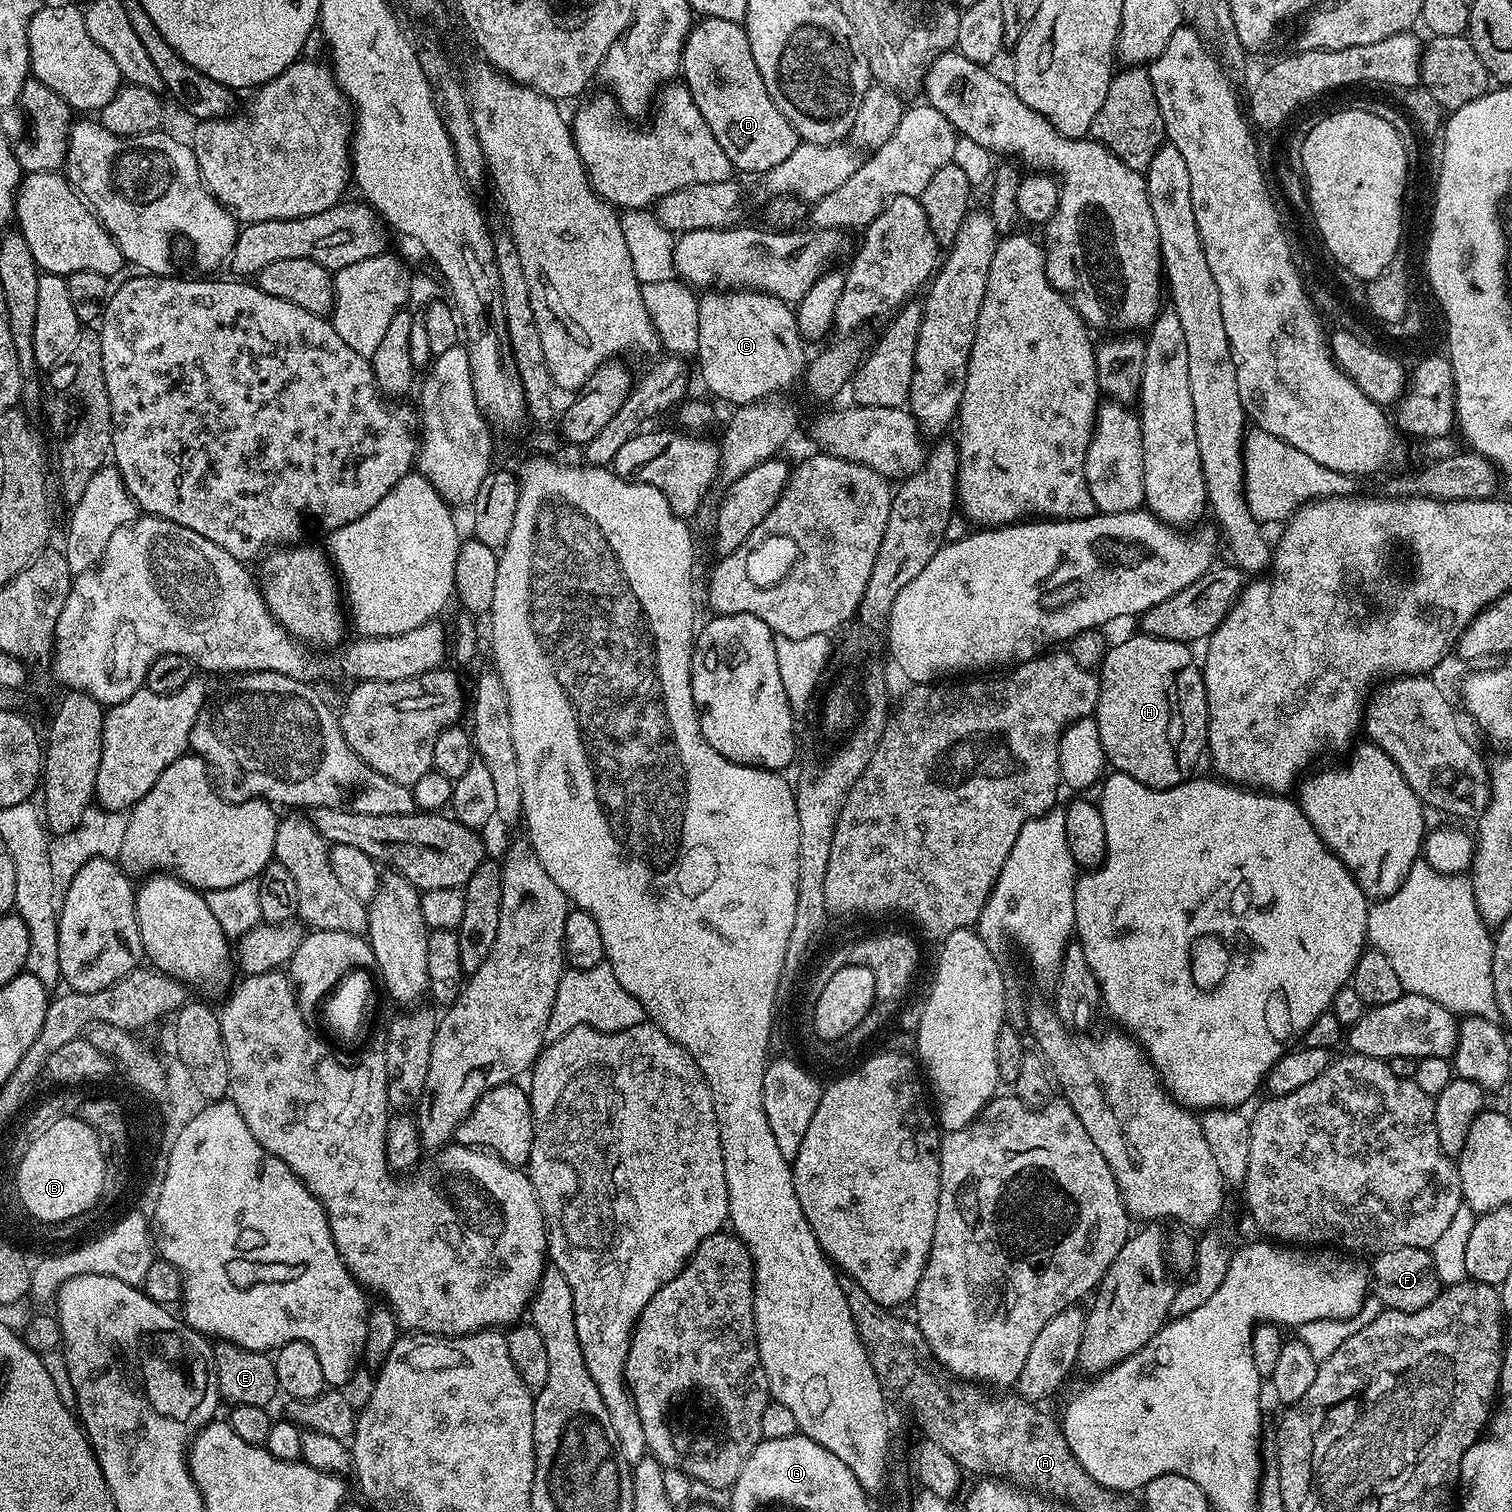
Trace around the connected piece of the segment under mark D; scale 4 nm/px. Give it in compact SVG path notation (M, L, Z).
M709 16L693 23L684 43L682 80L702 110L710 134L718 138L718 146L726 150L726 158L737 173L765 174L790 158L798 143L796 131L774 106L762 74L758 74L758 62L750 54L750 38L743 23Z

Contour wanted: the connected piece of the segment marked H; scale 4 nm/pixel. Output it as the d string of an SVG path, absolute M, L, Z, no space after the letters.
M1137 634L1137 636L1130 637L1129 640L1122 641L1121 644L1113 643L1109 647L1108 653L1104 655L1104 661L1098 665L1100 693L1098 694L1094 719L1098 726L1098 738L1102 738L1102 750L1104 751L1105 761L1115 771L1125 772L1127 776L1142 782L1147 788L1173 788L1178 786L1183 780L1193 779L1195 772L1192 771L1195 770L1196 763L1200 760L1200 755L1203 757L1206 752L1208 743L1208 699L1204 689L1204 673L1197 657L1196 660L1192 657L1192 650L1187 644L1179 644L1173 640L1158 638L1157 636Z

